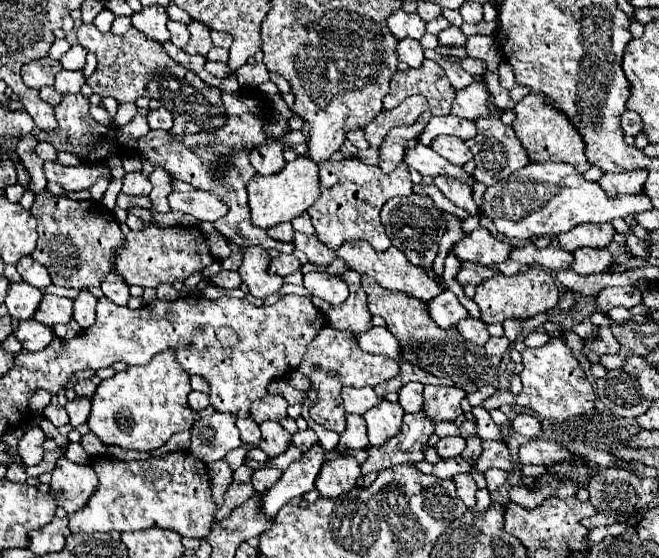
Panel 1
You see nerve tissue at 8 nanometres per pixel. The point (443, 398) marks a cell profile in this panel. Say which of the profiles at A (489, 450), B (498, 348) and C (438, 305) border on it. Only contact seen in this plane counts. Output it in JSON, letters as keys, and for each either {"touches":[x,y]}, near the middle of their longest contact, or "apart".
{"A":"apart","B":"apart","C":"apart"}

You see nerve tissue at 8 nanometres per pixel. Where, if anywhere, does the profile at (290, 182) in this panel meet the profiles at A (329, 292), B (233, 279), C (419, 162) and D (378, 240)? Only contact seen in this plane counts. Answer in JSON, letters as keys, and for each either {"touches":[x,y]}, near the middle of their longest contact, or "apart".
{"A":"apart","B":"apart","C":"apart","D":{"touches":[318,187]}}

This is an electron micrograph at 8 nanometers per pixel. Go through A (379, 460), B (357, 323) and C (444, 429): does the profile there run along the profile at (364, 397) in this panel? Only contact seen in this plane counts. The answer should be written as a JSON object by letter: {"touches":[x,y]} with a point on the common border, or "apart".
{"A":"apart","B":"apart","C":"apart"}

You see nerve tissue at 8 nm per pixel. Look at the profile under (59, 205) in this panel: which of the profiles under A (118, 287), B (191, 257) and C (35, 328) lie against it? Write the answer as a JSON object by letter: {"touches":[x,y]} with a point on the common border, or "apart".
{"A":{"touches":[103,278]},"B":{"touches":[115,252]},"C":"apart"}

